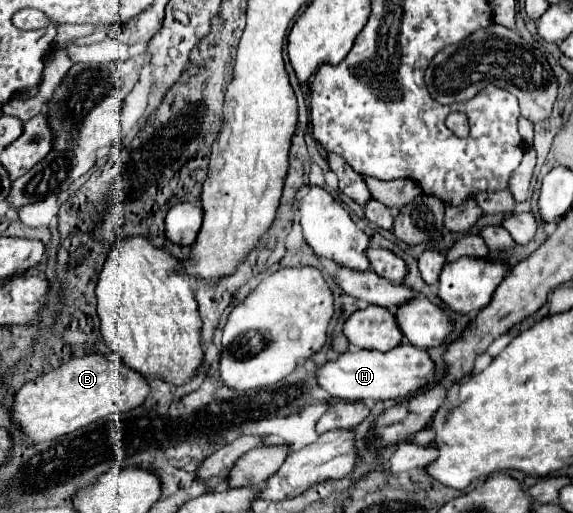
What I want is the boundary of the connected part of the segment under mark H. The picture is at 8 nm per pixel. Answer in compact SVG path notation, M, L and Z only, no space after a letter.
M397 345L391 351L345 351L337 359L327 361L325 365L317 367L317 383L323 387L331 397L349 399L349 401L363 401L363 399L401 399L419 387L433 383L433 361L429 359L425 349L417 349L411 345Z

